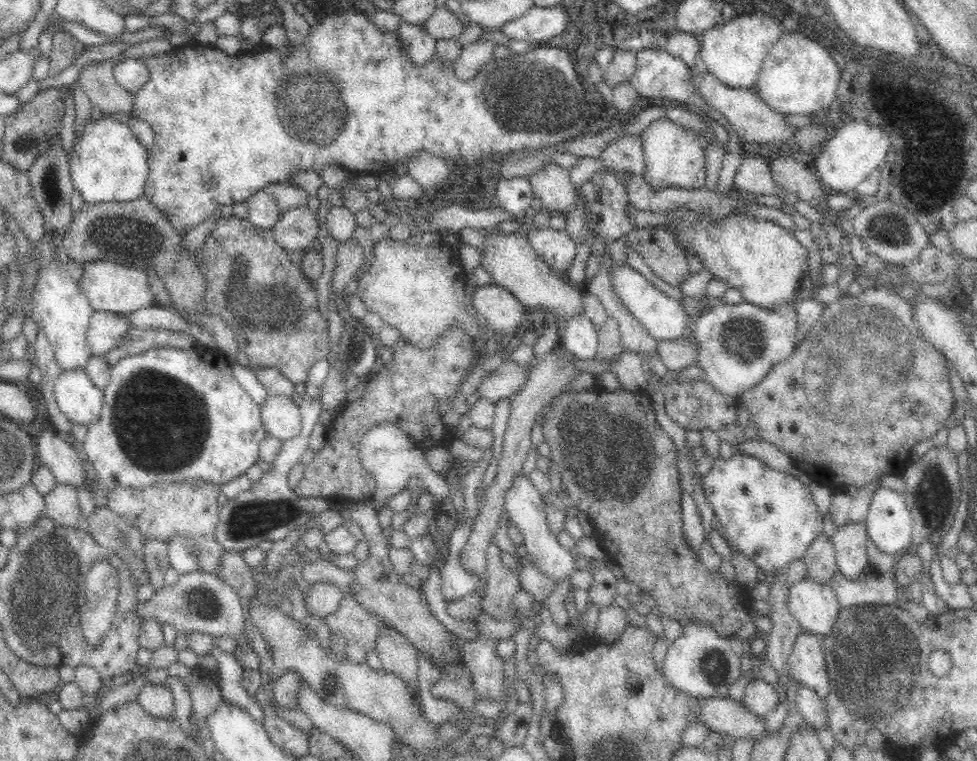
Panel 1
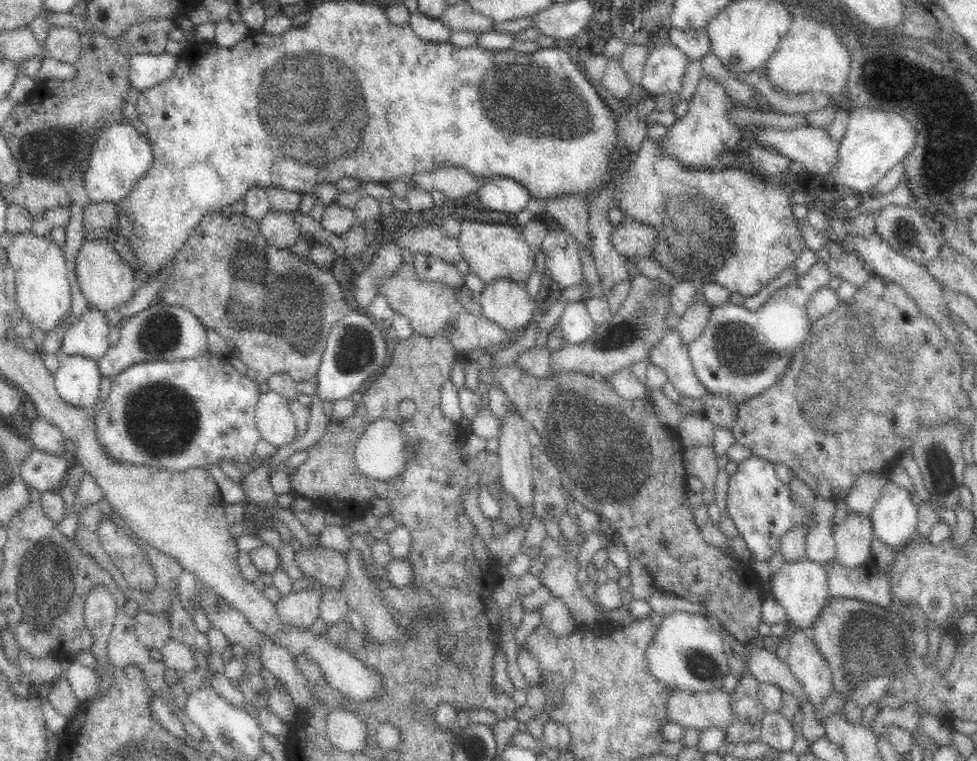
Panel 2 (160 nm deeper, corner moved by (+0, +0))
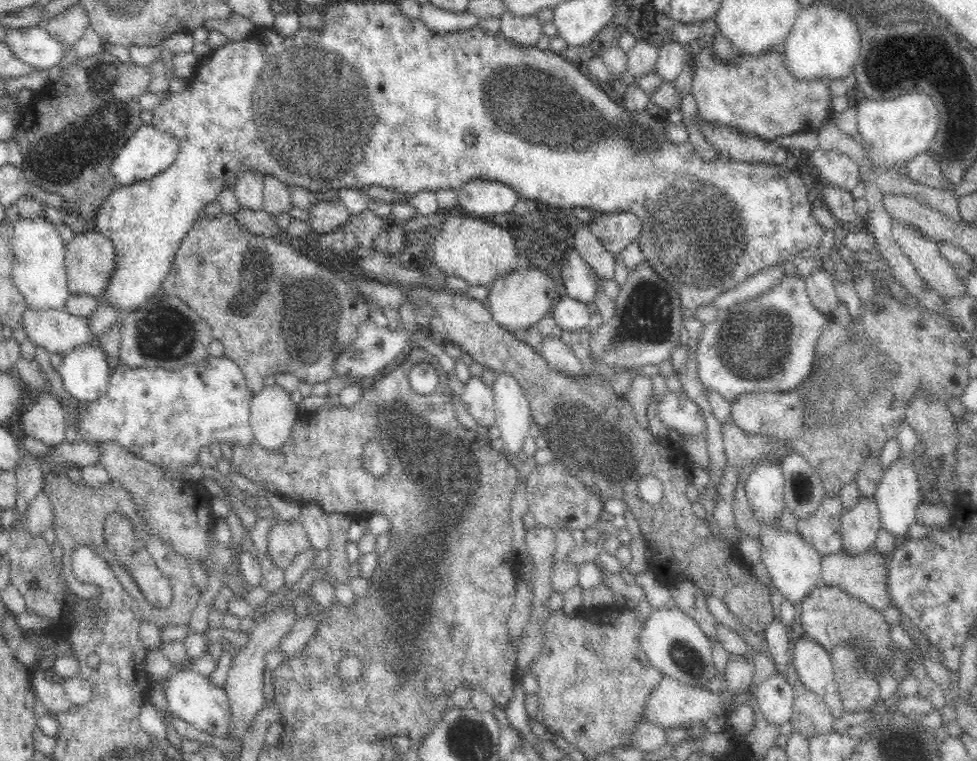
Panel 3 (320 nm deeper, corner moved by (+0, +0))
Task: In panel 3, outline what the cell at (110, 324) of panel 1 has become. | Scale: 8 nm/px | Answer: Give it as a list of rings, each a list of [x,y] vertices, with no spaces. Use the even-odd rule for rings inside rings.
[[[26,306],[21,326],[26,333],[26,339],[30,340],[35,348],[43,348],[49,354],[65,354],[74,346],[96,341],[88,333],[86,317],[69,314],[64,309],[36,310]]]

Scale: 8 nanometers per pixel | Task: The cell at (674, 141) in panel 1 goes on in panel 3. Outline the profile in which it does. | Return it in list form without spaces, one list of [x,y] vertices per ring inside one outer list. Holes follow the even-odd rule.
[[[713,46],[703,47],[700,54],[695,56],[696,76],[692,83],[691,95],[697,102],[697,113],[708,122],[716,124],[729,124],[735,126],[744,134],[750,134],[766,141],[777,137],[791,136],[796,133],[814,132],[834,116],[831,106],[834,97],[830,90],[830,79],[800,79],[788,71],[786,57],[782,46],[768,48],[761,54],[735,51],[735,58],[722,61],[716,57]]]

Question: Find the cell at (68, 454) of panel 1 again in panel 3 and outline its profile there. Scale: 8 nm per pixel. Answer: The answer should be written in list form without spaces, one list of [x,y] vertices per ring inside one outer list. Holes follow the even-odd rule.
[[[52,392],[38,394],[29,407],[20,410],[20,426],[28,436],[51,448],[64,443],[67,412]]]

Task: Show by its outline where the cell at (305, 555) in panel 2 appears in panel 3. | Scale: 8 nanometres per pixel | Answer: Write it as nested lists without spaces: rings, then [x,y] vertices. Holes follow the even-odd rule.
[[[277,520],[267,539],[268,556],[282,569],[288,566],[288,562],[292,561],[296,554],[312,548],[299,520]]]

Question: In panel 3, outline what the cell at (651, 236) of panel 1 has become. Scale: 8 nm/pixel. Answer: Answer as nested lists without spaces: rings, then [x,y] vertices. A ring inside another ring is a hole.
[[[593,212],[587,223],[592,234],[611,252],[622,252],[624,247],[638,239],[640,221],[629,212]]]

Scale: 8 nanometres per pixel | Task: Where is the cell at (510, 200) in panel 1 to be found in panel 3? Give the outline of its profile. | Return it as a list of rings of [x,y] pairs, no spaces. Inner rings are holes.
[[[486,178],[468,180],[457,191],[462,210],[484,217],[511,212],[518,196],[506,183]]]

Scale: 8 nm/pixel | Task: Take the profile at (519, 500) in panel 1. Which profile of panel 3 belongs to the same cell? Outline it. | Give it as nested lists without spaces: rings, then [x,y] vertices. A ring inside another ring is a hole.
[[[492,370],[495,380],[491,385],[495,402],[495,425],[504,441],[505,451],[522,457],[524,438],[531,424],[529,402],[515,376],[507,370]]]

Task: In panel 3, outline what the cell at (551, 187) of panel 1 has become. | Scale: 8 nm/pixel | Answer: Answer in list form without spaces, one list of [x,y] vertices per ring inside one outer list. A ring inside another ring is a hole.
[[[580,223],[576,232],[568,235],[578,255],[586,261],[599,280],[614,280],[614,257],[592,234],[587,223]]]

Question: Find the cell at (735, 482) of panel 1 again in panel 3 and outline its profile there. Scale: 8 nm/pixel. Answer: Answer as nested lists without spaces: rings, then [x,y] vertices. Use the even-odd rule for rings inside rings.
[[[782,461],[778,464],[757,464],[750,472],[745,489],[758,521],[778,518],[786,510]]]

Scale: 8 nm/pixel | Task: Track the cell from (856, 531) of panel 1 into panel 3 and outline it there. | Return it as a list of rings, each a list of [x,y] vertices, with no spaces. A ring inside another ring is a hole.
[[[859,496],[858,502],[843,512],[841,526],[844,551],[861,554],[871,548],[882,529],[876,498]]]

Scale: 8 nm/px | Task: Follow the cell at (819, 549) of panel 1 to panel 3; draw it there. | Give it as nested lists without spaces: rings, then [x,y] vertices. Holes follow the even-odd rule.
[[[839,492],[826,496],[822,505],[812,515],[799,519],[797,532],[808,541],[820,557],[837,554],[843,550],[843,506]]]

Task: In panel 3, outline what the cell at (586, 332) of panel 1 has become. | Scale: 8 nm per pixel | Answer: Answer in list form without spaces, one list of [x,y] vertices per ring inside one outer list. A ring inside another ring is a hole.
[[[563,294],[560,295],[559,301],[552,314],[555,324],[564,332],[586,329],[593,313],[592,308]]]

